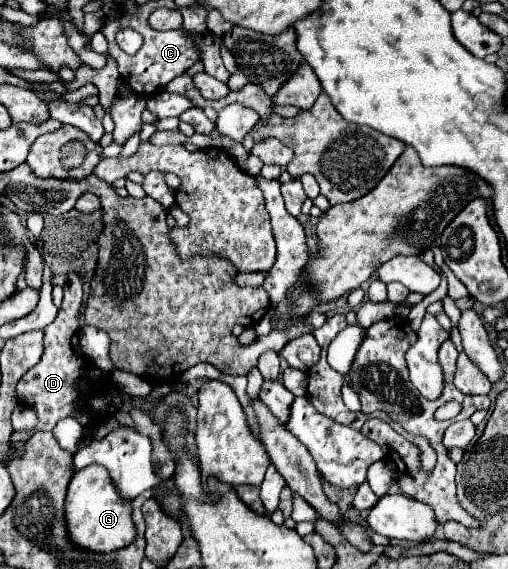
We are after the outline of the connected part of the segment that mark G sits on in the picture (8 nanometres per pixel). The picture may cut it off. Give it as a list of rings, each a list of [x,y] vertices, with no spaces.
[[[89,465],[77,471],[67,487],[65,497],[65,523],[69,541],[85,551],[111,553],[135,539],[135,525],[131,521],[131,505],[125,505],[109,479],[109,473],[101,465]]]

